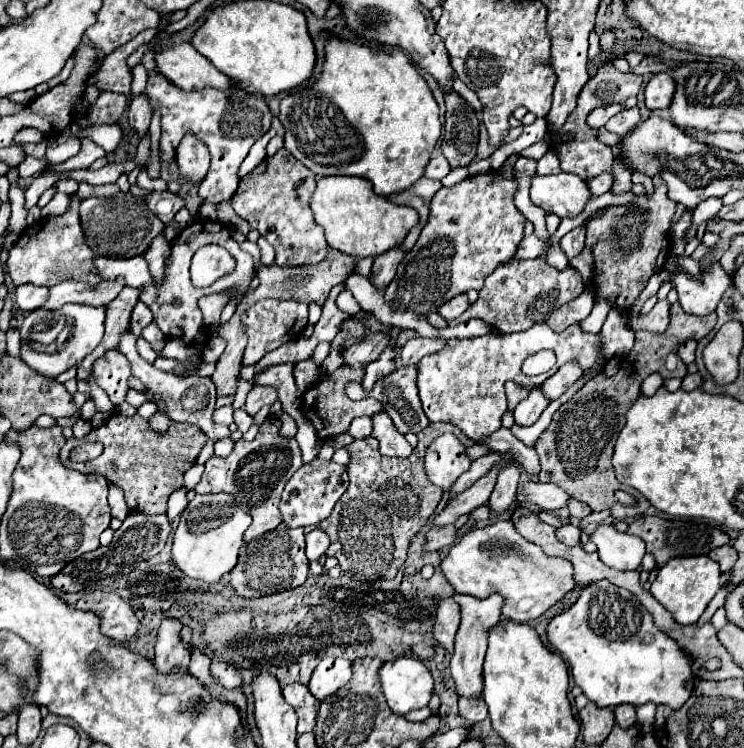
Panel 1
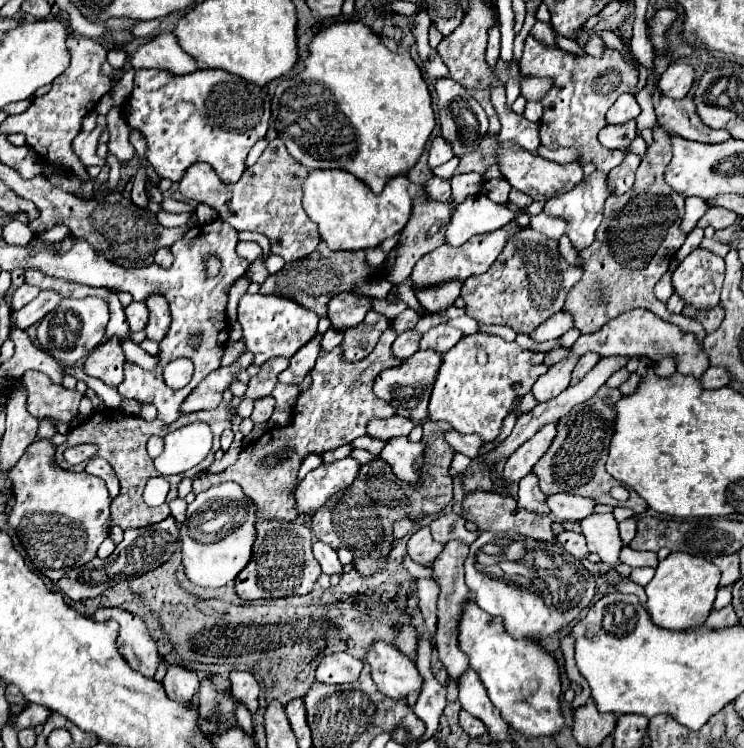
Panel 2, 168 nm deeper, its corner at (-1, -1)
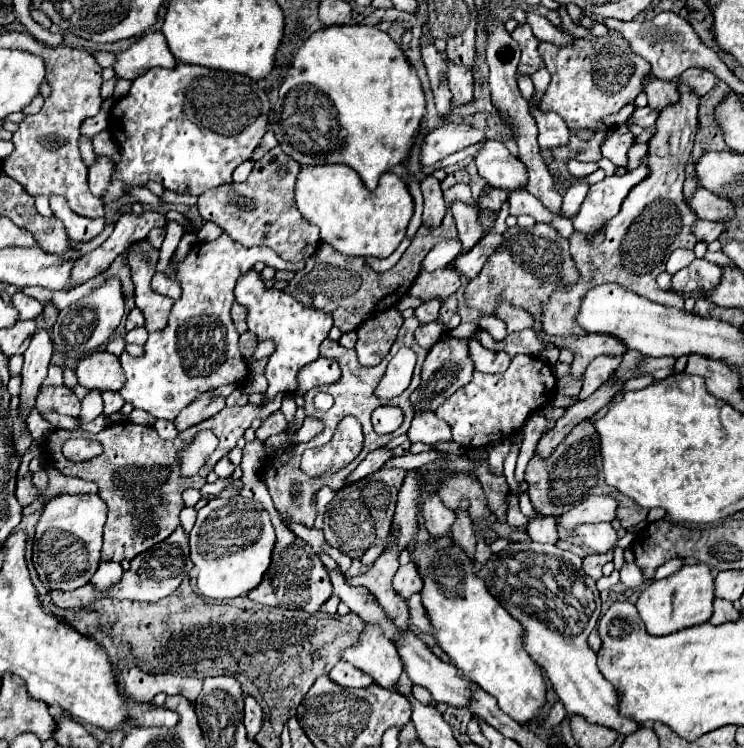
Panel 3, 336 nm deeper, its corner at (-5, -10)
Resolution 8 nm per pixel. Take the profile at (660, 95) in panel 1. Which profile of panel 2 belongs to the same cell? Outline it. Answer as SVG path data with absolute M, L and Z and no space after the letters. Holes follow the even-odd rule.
M674 62L662 74L658 82L658 90L670 98L684 98L694 84L694 68L690 64Z

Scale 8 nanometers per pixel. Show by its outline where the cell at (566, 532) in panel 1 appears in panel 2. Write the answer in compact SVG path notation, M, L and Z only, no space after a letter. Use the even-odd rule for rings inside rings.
M566 530L566 532L558 534L556 540L564 546L564 550L568 550L568 552L570 552L572 556L576 556L578 560L582 560L582 558L586 558L586 556L590 554L588 548L586 548L586 540L584 540L584 536L578 534L578 532Z

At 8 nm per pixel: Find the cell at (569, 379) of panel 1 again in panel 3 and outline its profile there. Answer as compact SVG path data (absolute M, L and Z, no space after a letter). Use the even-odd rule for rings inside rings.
M604 355L596 357L588 365L588 369L586 369L584 377L582 377L582 391L580 391L578 399L590 397L600 385L604 385L608 381L608 377L614 373L614 369L620 365L620 359L622 357L604 357Z

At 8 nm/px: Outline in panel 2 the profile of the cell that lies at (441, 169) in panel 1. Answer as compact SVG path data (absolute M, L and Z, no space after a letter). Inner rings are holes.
M436 136L432 140L432 144L430 144L430 150L428 150L428 164L430 164L430 168L436 168L436 166L448 162L452 156L454 156L452 154L452 146L448 146L446 138Z

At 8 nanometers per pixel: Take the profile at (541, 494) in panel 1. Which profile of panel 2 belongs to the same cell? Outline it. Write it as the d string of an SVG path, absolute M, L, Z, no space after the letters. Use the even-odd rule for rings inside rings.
M554 494L554 496L548 496L546 504L552 510L556 520L576 522L576 520L582 520L588 514L592 514L596 500L584 498L584 496L574 496L574 494Z

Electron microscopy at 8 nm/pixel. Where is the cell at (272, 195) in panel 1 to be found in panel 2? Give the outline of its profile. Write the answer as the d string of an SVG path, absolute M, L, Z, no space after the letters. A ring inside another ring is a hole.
M278 138L272 140L258 162L244 170L242 178L236 184L220 182L216 172L208 164L194 164L188 168L184 178L180 180L180 192L206 204L218 212L218 216L228 222L238 232L262 232L270 238L272 254L282 256L286 262L300 260L314 252L320 242L318 226L306 216L302 208L302 180L308 176L308 168L296 162L288 152L284 142Z

